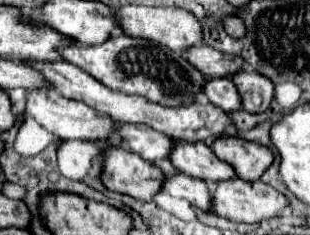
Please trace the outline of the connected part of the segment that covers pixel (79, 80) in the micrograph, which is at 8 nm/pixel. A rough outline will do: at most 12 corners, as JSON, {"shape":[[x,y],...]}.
{"shape":[[67,61],[33,63],[65,97],[175,141],[225,135],[215,105],[161,107],[113,93]]}

